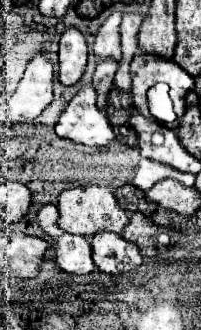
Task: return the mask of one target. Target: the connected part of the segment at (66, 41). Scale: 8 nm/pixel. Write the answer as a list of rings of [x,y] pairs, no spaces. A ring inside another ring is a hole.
[[[76,28],[66,30],[60,40],[58,56],[60,56],[60,76],[58,76],[60,84],[64,86],[76,84],[86,70],[86,58],[88,58],[84,34],[78,32]]]

